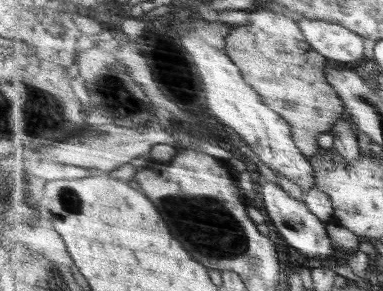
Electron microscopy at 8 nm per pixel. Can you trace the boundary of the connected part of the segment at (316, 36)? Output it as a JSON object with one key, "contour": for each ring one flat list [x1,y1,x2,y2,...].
{"contour":[[300,19,302,30,313,47,329,59,358,63,366,58,367,38,346,25,326,20]]}

